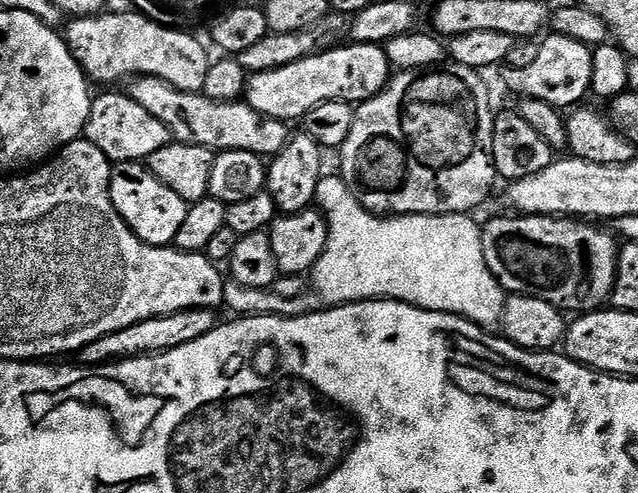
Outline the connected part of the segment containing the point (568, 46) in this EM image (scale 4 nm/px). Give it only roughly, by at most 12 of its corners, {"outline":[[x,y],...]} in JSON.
{"outline":[[546,35],[532,66],[504,69],[517,98],[558,110],[590,95],[593,48]]}

